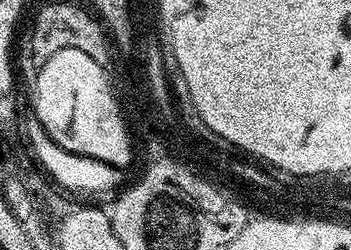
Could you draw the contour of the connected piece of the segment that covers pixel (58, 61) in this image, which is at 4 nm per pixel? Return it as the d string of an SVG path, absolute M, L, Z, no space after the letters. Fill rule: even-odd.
M62 50L39 65L37 72L40 73L36 76L34 99L40 104L40 116L44 116L42 124L52 128L52 136L56 136L60 144L68 144L68 148L76 148L76 152L92 152L92 156L116 160L116 164L133 163L133 141L125 115L107 74L90 54L82 54L82 50Z

